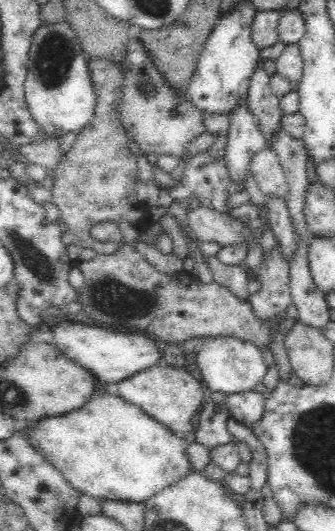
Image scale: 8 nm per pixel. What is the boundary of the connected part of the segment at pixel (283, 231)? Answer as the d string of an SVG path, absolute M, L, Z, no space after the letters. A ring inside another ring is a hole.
M269 198L268 206L270 217L267 222L277 241L276 248L278 248L280 257L290 265L299 246L299 237L293 227L291 213L283 198Z

